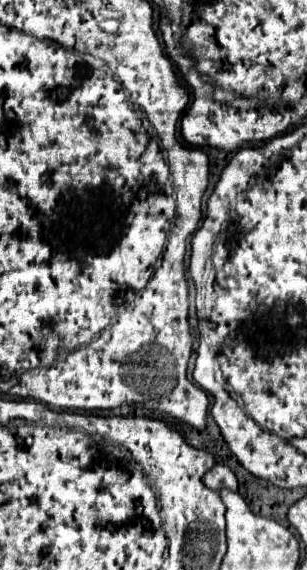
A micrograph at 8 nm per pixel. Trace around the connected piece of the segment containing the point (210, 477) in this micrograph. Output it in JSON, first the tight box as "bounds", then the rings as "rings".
{"bounds":[204,464,238,492],"rings":[[[216,464],[206,476],[204,476],[204,484],[214,490],[214,492],[220,492],[222,488],[228,488],[228,490],[238,490],[238,480],[234,476],[234,472],[226,466],[220,466]]]}

